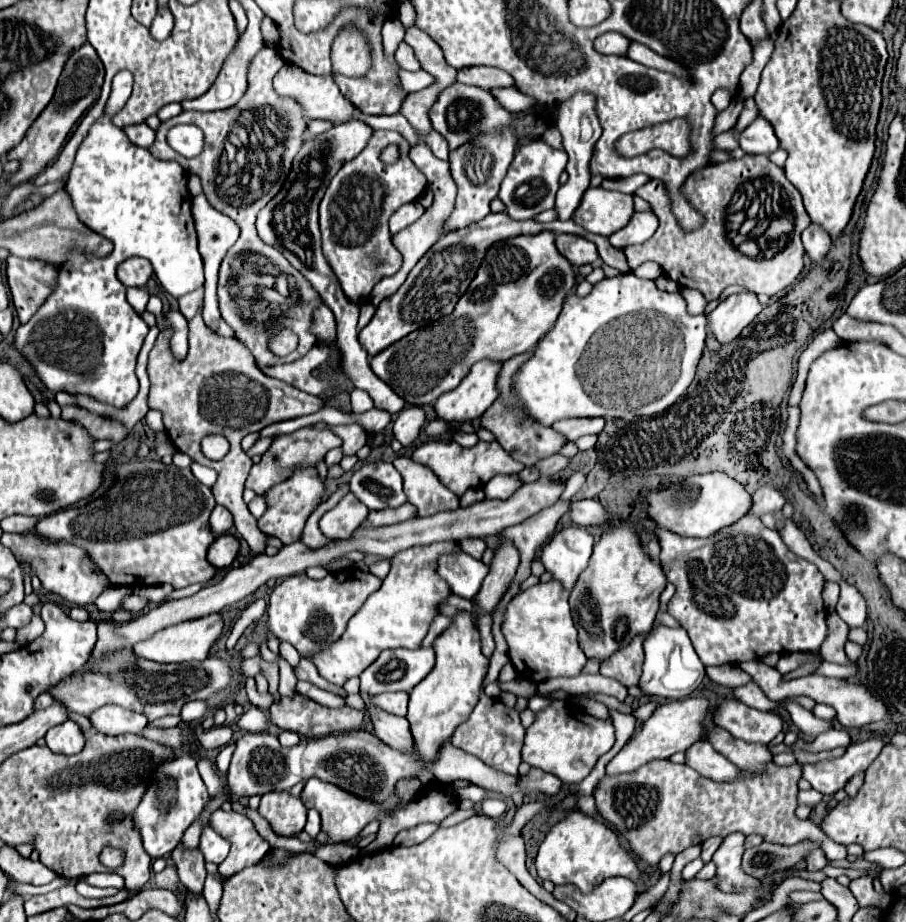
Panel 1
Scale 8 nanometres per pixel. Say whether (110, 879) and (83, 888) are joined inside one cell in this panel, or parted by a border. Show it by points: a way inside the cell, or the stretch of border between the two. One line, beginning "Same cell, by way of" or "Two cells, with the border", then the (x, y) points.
Two cells, with the border (81, 880), (86, 881), (86, 883), (89, 883), (90, 885), (95, 885), (96, 887), (115, 887), (119, 890)

